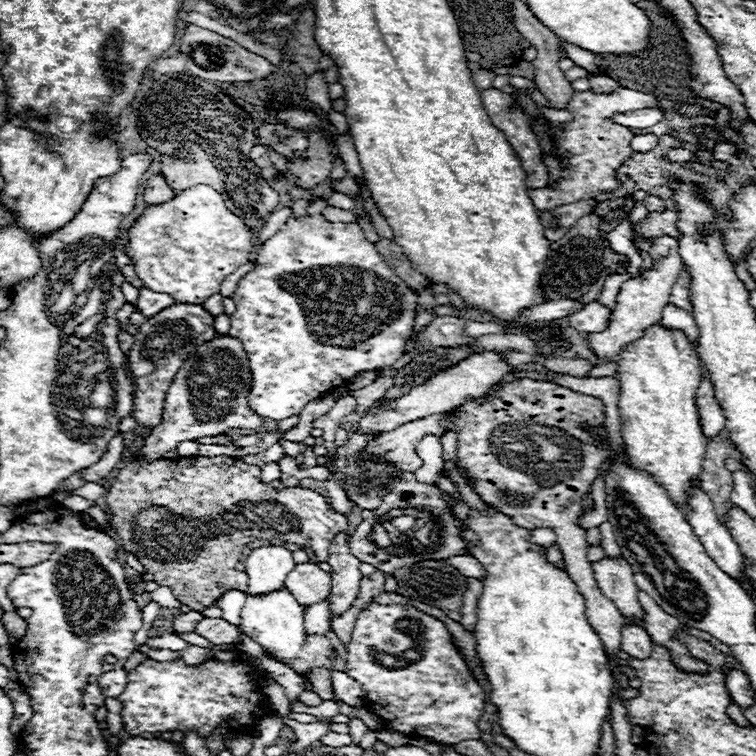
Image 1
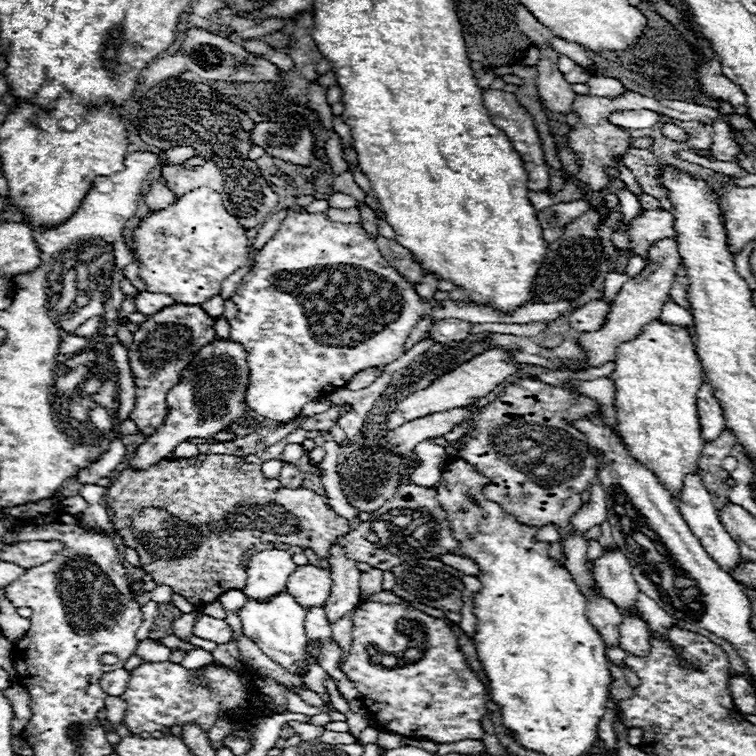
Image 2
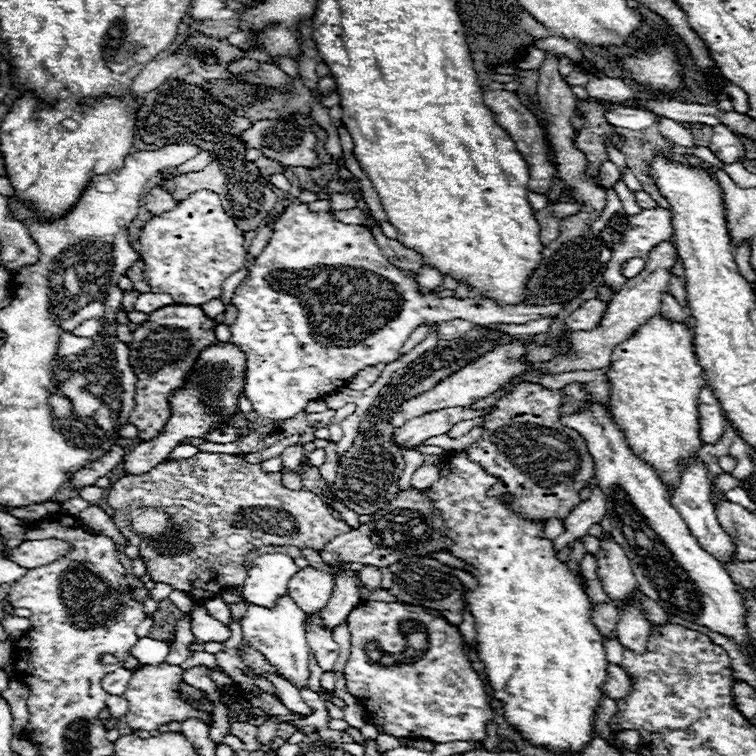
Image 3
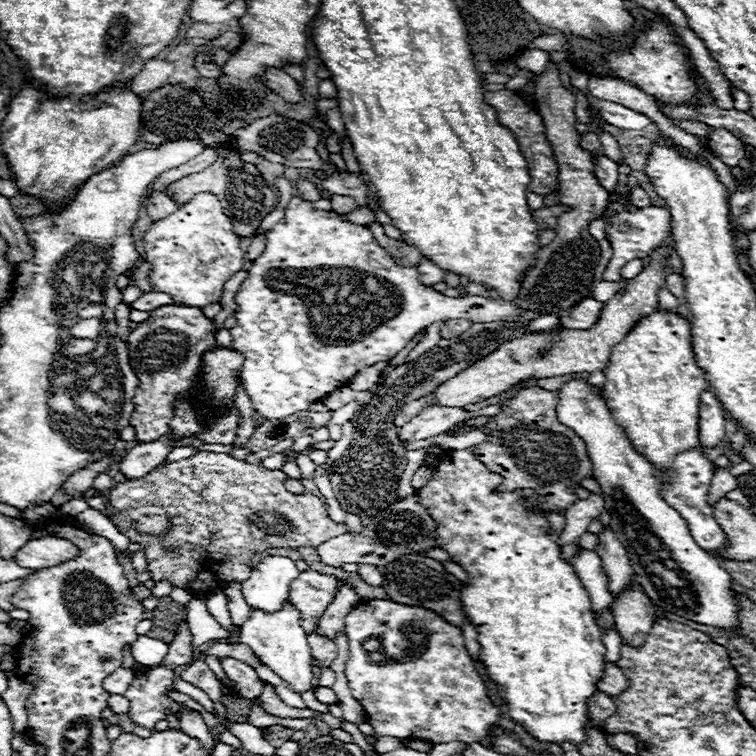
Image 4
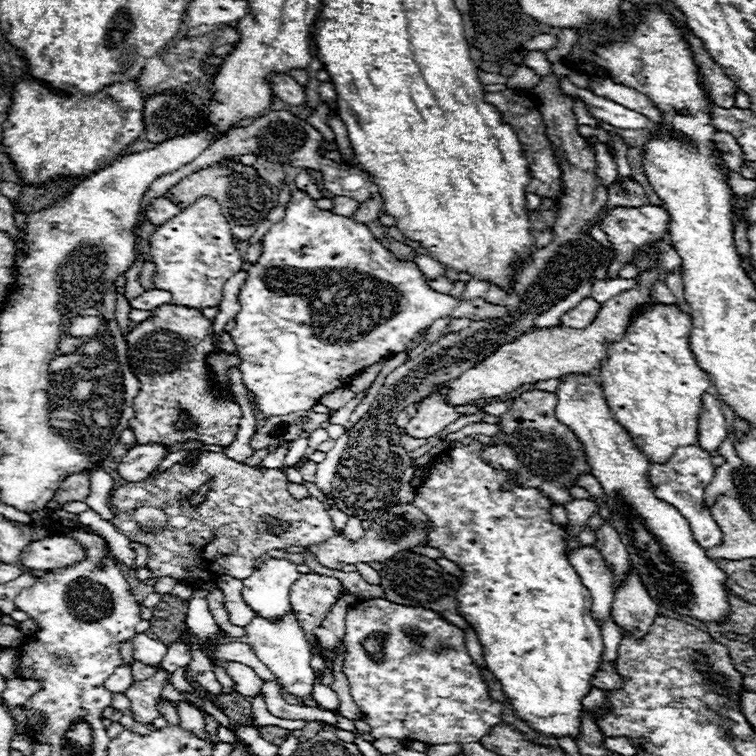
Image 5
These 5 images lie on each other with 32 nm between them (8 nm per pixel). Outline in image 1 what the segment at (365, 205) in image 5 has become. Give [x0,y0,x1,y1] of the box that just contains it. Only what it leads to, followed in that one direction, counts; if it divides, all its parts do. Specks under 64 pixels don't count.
[322,206,356,222]

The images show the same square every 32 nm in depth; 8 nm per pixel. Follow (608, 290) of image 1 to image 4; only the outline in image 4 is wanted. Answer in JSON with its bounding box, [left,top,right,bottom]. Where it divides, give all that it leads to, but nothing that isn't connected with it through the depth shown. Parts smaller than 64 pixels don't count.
[603,206,670,280]

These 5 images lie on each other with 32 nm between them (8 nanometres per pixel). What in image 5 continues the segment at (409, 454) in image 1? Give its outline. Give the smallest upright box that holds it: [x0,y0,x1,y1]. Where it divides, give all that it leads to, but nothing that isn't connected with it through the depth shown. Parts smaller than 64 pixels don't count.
[404,385,514,438]

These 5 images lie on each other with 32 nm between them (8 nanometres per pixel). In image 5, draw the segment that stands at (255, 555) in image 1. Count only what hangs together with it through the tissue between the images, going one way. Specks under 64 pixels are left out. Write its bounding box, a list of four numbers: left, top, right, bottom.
[242,558,298,620]

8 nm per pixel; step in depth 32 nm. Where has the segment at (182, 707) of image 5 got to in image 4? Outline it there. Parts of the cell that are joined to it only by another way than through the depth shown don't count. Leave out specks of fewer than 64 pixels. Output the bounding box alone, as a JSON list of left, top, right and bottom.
[180,710,216,750]

